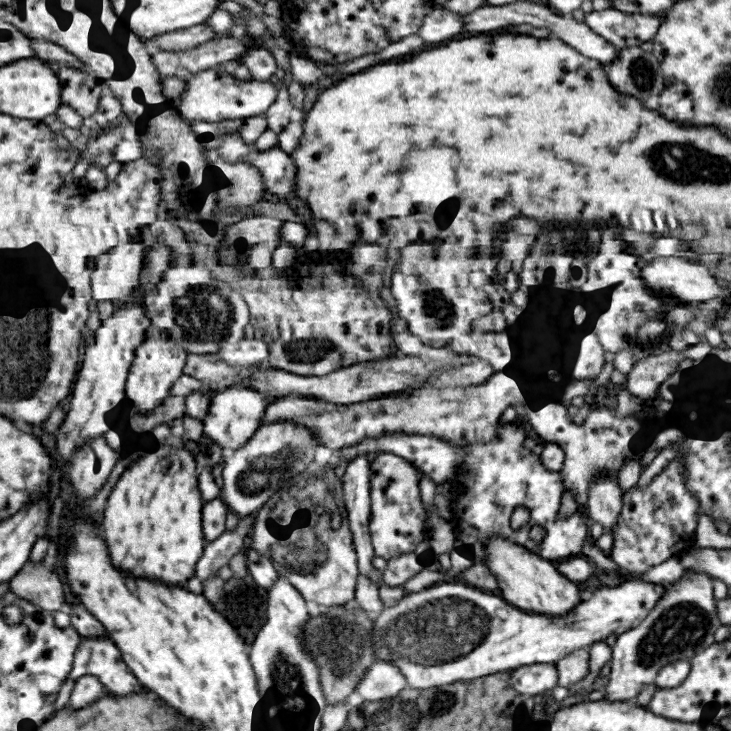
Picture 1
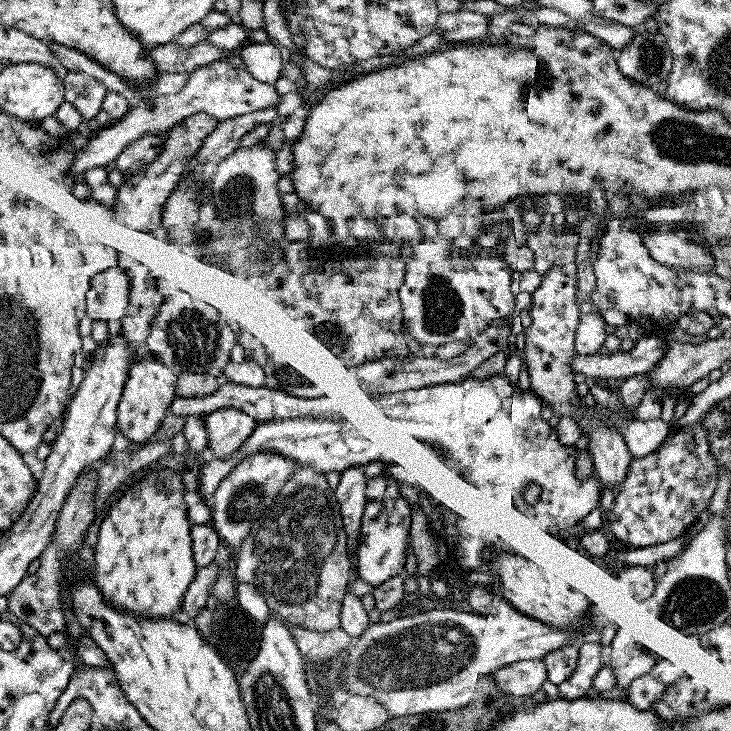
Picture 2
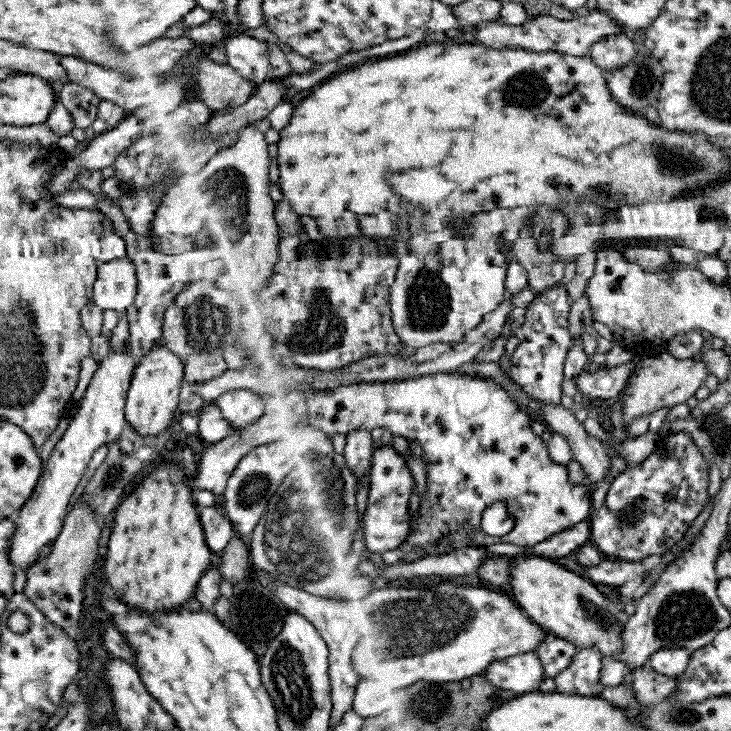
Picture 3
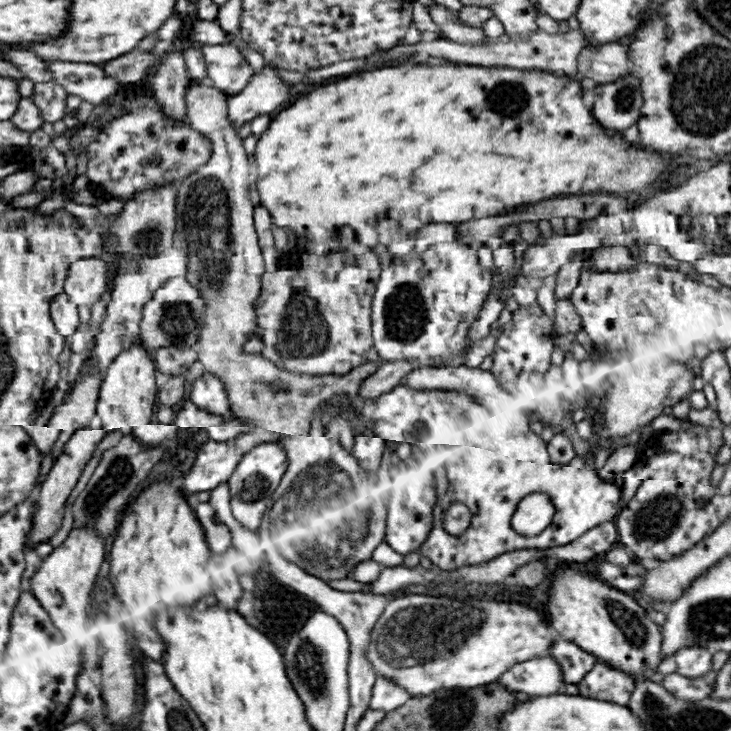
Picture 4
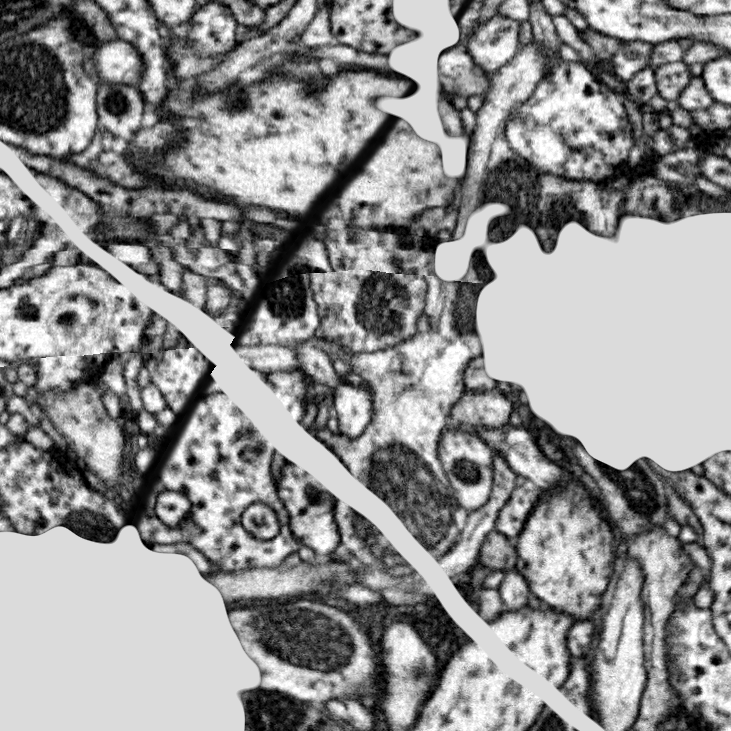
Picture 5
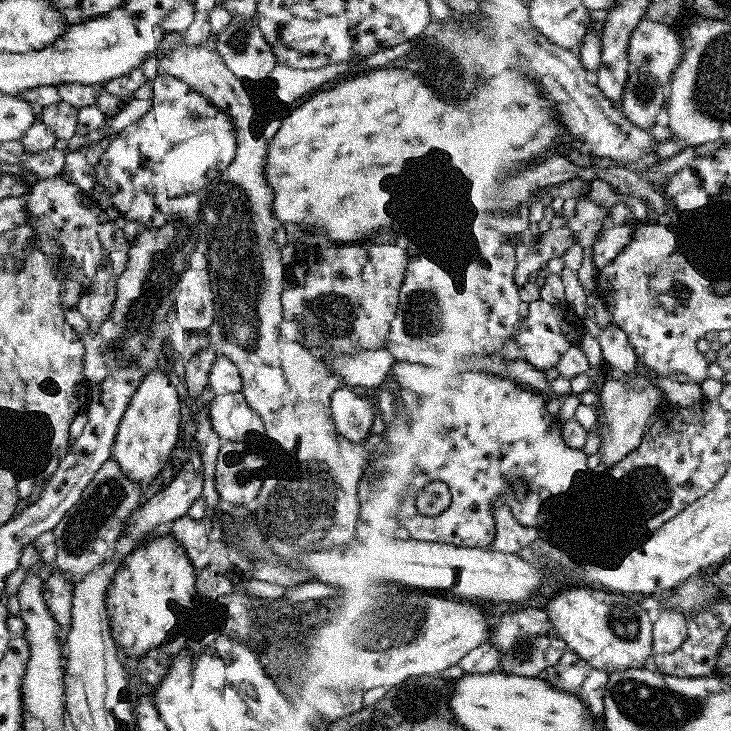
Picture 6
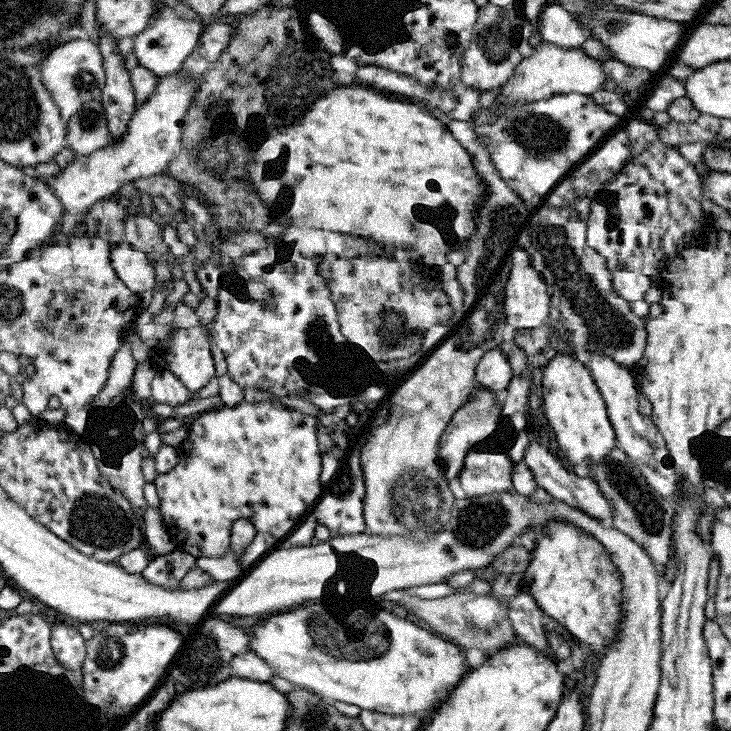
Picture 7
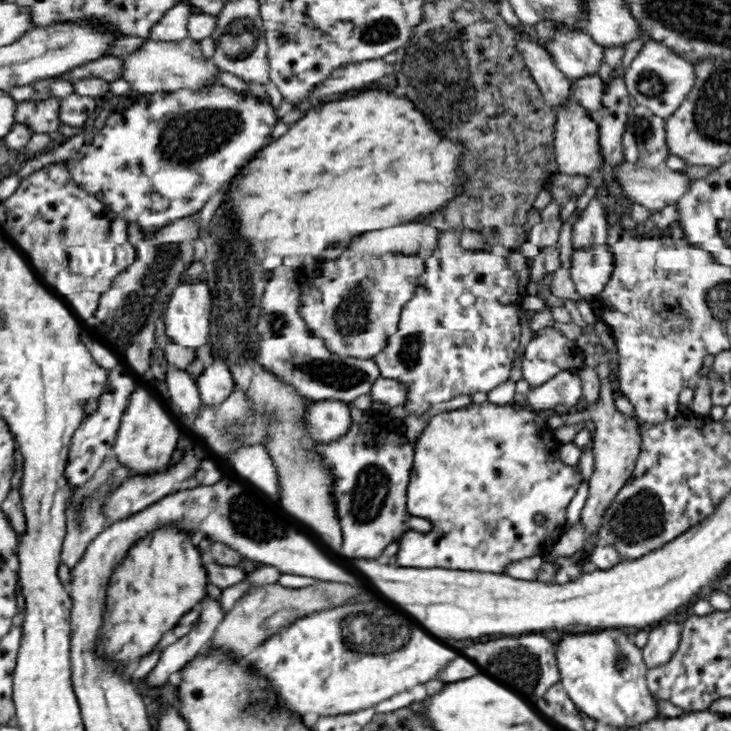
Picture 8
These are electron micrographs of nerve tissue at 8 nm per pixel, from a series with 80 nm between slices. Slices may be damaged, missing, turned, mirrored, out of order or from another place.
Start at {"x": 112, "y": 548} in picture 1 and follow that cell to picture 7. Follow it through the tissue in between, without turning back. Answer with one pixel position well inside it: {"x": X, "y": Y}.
{"x": 573, "y": 579}

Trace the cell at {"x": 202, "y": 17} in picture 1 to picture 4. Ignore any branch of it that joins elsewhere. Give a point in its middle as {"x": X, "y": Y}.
{"x": 111, "y": 15}

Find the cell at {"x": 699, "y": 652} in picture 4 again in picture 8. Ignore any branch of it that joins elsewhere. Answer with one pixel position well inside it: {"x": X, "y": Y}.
{"x": 662, "y": 644}

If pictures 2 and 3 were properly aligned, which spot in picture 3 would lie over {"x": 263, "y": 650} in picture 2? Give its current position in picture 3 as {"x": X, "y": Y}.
{"x": 280, "y": 627}

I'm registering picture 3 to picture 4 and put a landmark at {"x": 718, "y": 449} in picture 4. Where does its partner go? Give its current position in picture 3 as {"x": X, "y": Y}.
{"x": 722, "y": 447}

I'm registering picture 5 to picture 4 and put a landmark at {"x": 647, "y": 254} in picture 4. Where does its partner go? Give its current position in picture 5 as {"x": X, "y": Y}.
{"x": 76, "y": 260}

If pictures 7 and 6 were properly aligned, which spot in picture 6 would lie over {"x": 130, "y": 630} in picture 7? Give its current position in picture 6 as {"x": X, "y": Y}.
{"x": 611, "y": 602}

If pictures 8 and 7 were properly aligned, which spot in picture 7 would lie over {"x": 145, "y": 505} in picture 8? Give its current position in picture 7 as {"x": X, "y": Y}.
{"x": 588, "y": 510}

